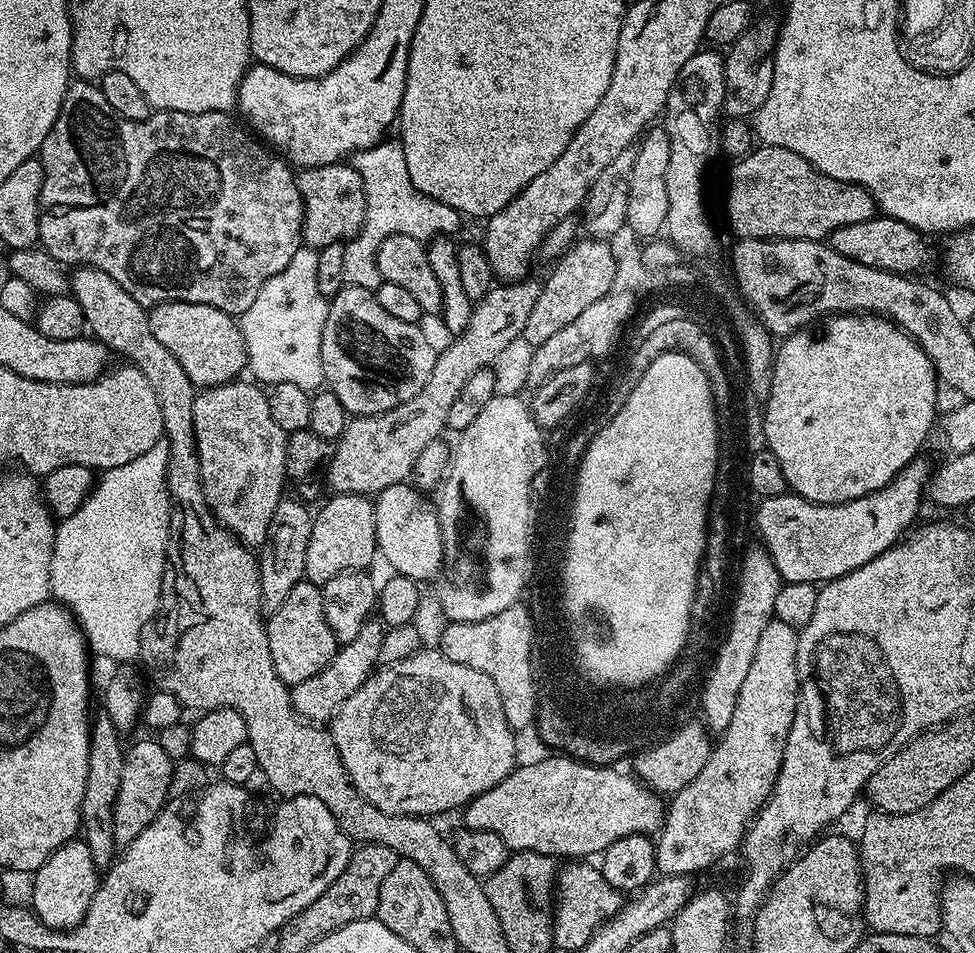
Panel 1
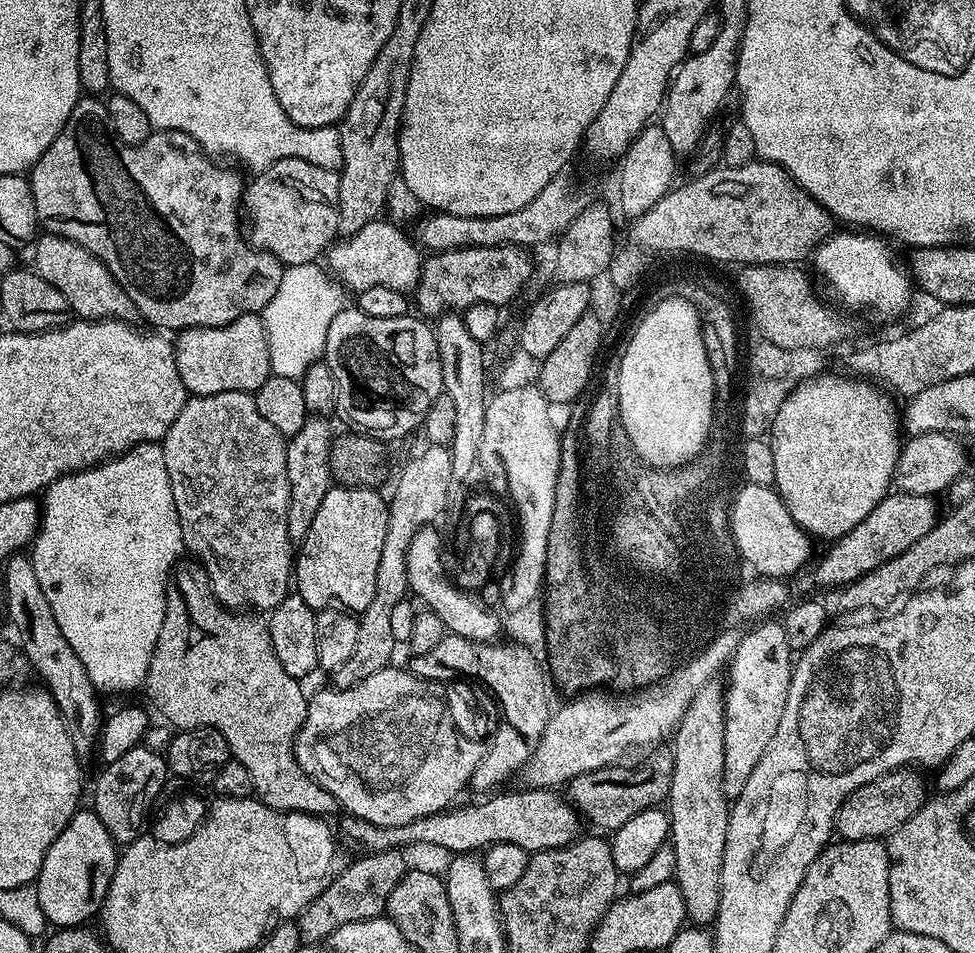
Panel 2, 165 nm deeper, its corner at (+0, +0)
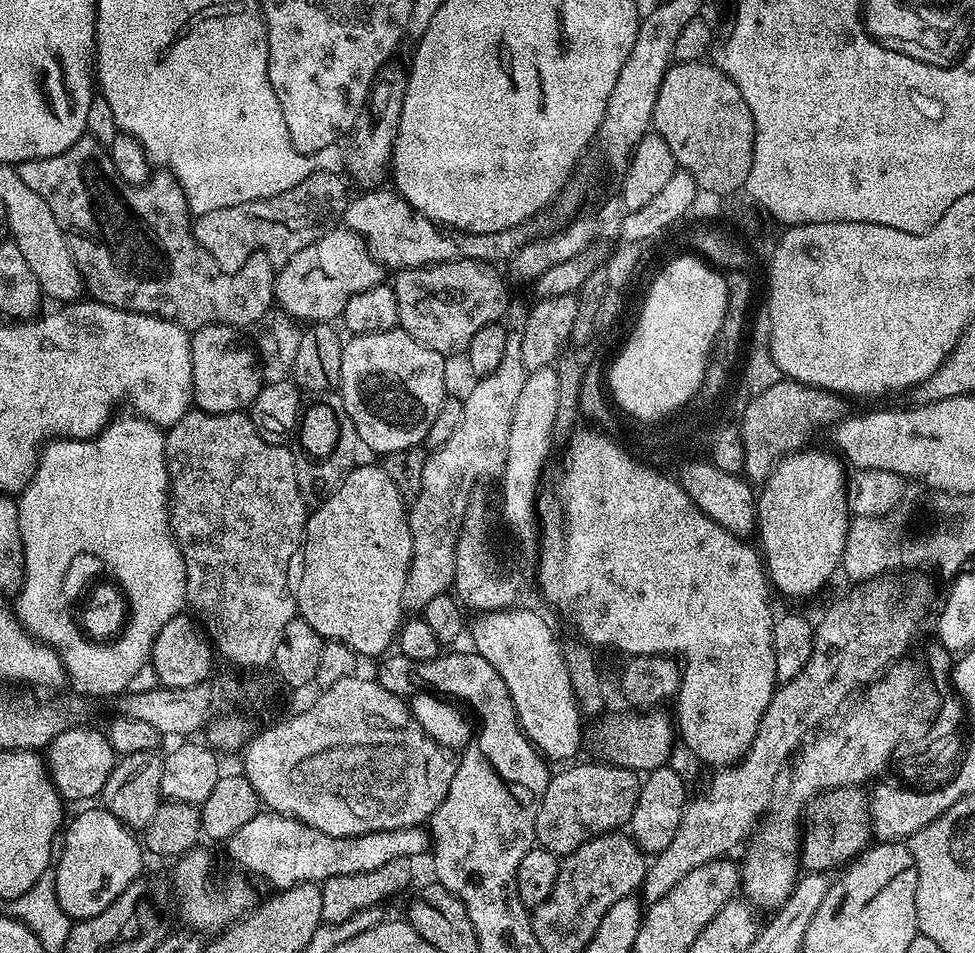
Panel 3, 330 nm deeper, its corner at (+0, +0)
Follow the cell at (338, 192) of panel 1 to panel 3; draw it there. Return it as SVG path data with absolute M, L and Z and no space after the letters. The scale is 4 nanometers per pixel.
M329 170L315 172L310 178L299 180L298 186L287 188L269 200L242 202L238 206L226 206L226 210L210 210L210 214L202 214L192 222L192 236L218 262L218 266L227 272L236 272L257 254L263 254L273 268L279 270L286 262L298 254L306 246L310 246L318 238L332 231L343 221L344 211L350 199L350 191L339 176L339 171Z

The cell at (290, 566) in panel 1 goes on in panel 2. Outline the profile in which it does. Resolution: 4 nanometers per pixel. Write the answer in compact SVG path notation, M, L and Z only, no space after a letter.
M312 416L288 441L286 450L286 478L290 488L290 502L286 514L288 536L294 542L303 540L306 530L310 530L310 522L314 522L314 514L318 514L318 506L322 506L322 498L326 498L334 481L330 474L330 450L334 439L334 431L327 424L324 416Z

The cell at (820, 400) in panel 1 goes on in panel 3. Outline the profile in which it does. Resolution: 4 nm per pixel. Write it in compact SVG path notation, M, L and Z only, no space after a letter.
M797 450L789 454L763 481L756 496L756 528L760 532L762 559L766 565L771 587L792 600L804 600L812 596L835 572L841 571L843 550L850 513L848 510L848 485L845 465L839 455L828 452Z

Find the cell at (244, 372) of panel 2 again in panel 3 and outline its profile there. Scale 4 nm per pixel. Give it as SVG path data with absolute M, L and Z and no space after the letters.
M211 324L195 329L191 333L192 341L192 402L201 412L230 414L251 409L254 398L260 393L262 379L260 368L256 365L256 356L240 341L241 333L228 324Z

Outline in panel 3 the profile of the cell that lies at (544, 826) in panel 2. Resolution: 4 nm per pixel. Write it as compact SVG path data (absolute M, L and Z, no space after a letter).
M262 810L226 841L226 848L238 867L261 876L279 890L295 884L320 884L342 874L366 874L366 870L378 870L378 866L394 862L394 858L412 860L429 851L430 832L427 827L417 826L361 836L331 836L292 816Z

